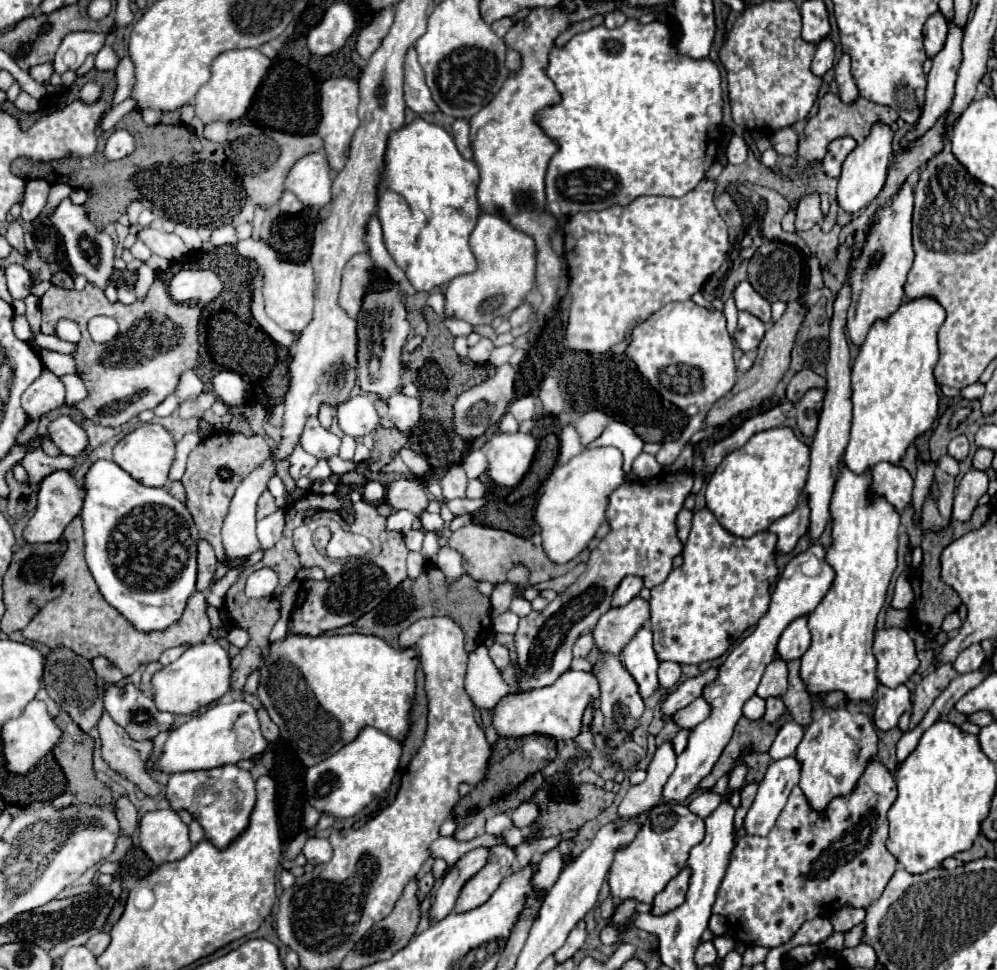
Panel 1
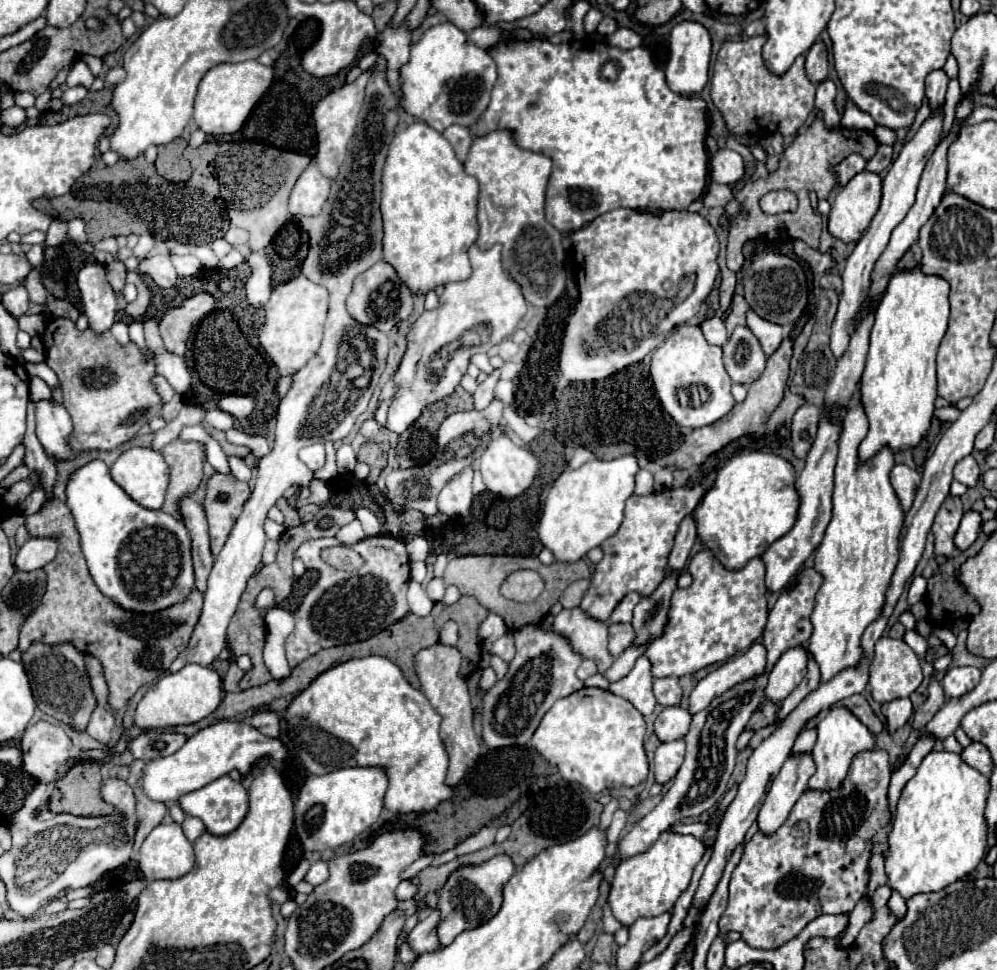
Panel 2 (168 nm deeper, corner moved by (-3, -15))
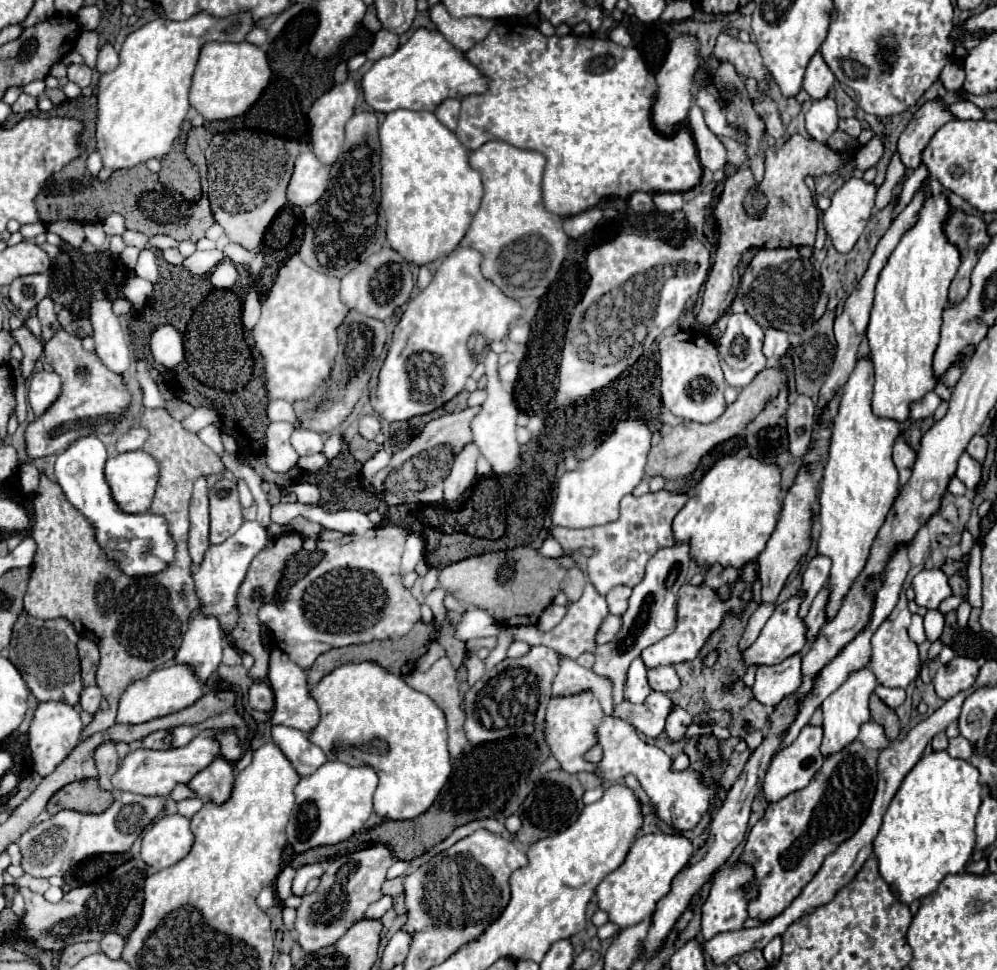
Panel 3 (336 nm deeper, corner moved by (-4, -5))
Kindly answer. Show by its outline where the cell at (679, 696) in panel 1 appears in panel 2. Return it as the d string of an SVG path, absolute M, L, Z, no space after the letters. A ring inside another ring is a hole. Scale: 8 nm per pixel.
M753 643L745 653L729 659L719 669L711 671L705 679L701 679L691 697L689 697L689 711L699 713L703 711L717 695L725 693L727 689L735 687L737 683L745 683L761 675L767 667L767 651L763 643Z

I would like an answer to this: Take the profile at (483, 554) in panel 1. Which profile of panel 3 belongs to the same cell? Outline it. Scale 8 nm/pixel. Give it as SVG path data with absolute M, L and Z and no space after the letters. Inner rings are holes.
M516 547L510 551L494 551L450 563L440 571L440 585L466 605L486 609L506 627L534 625L540 613L552 605L556 593L560 591L560 581L570 567L576 567L576 563L568 555L548 559L532 547Z

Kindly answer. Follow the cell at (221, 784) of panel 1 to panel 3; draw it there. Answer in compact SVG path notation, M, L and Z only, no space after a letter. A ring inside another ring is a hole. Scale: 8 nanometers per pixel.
M216 757L206 769L202 769L188 787L200 797L202 801L212 801L216 805L222 805L230 799L234 789L234 771L232 763L228 763L224 757Z

